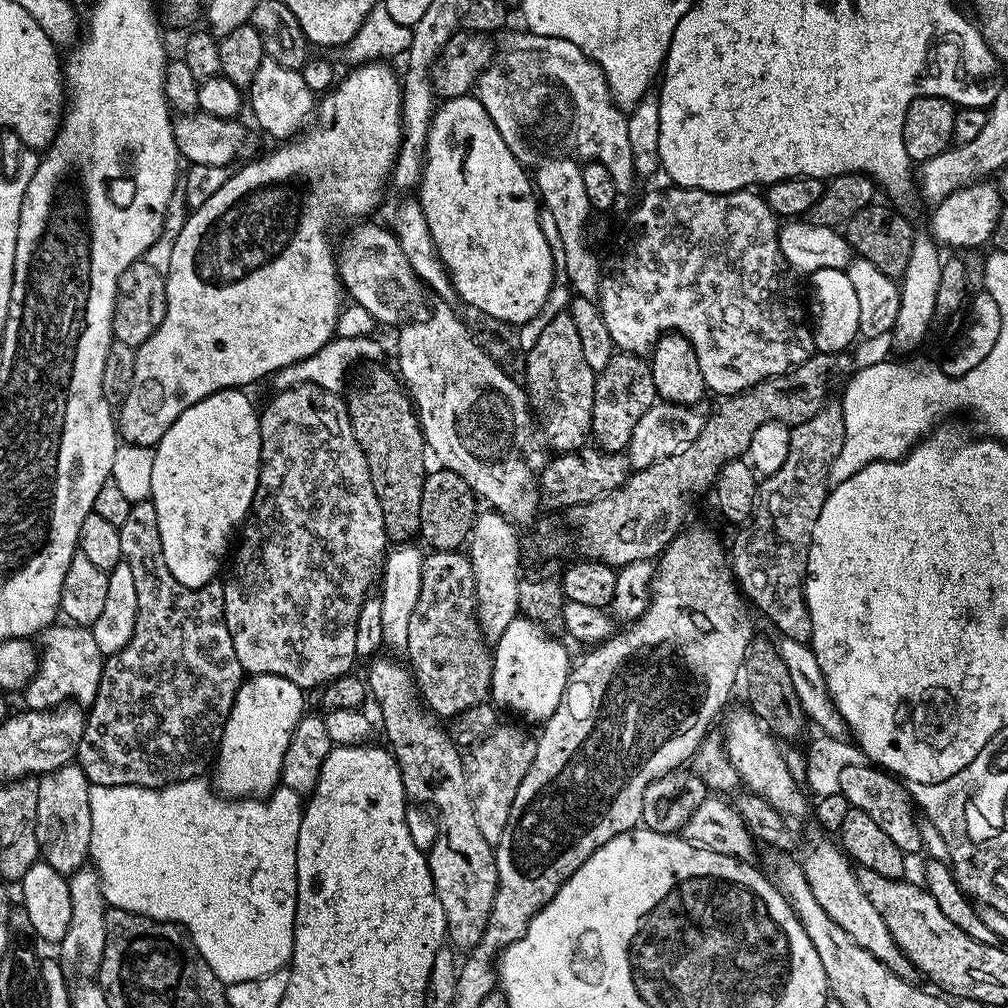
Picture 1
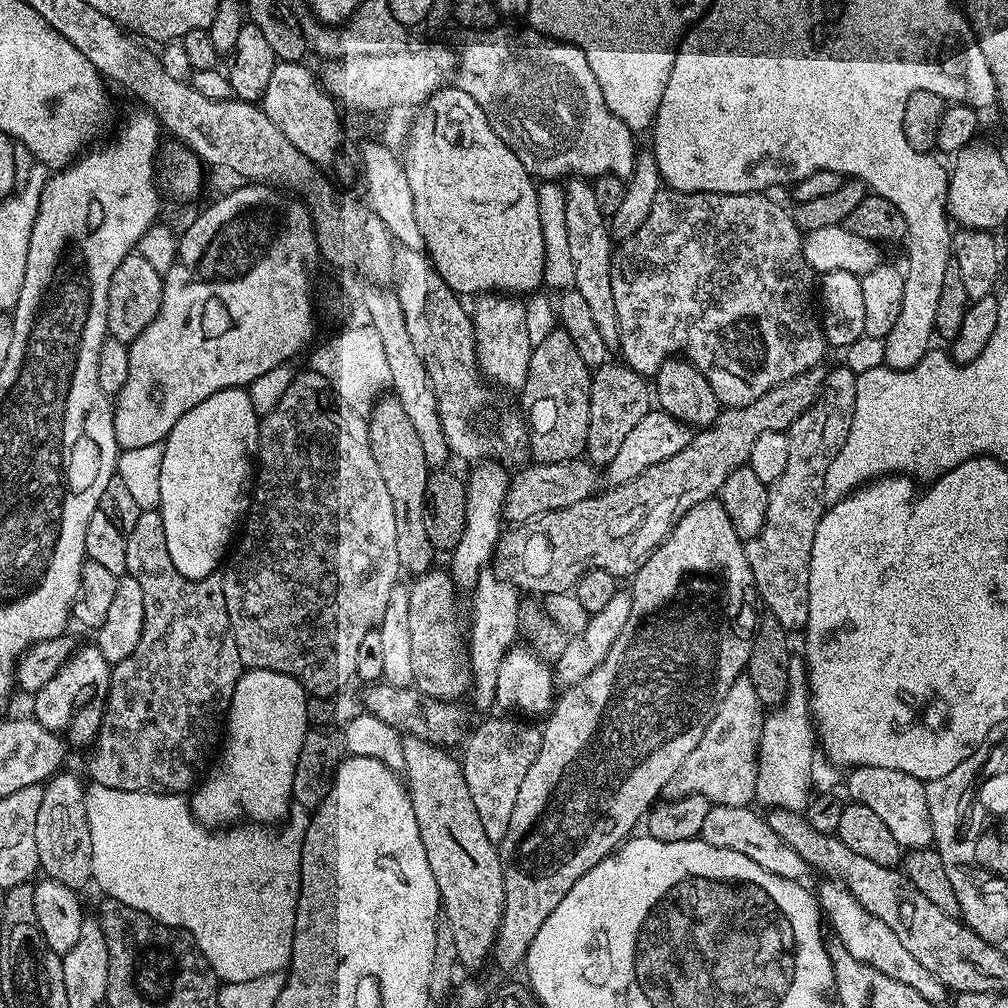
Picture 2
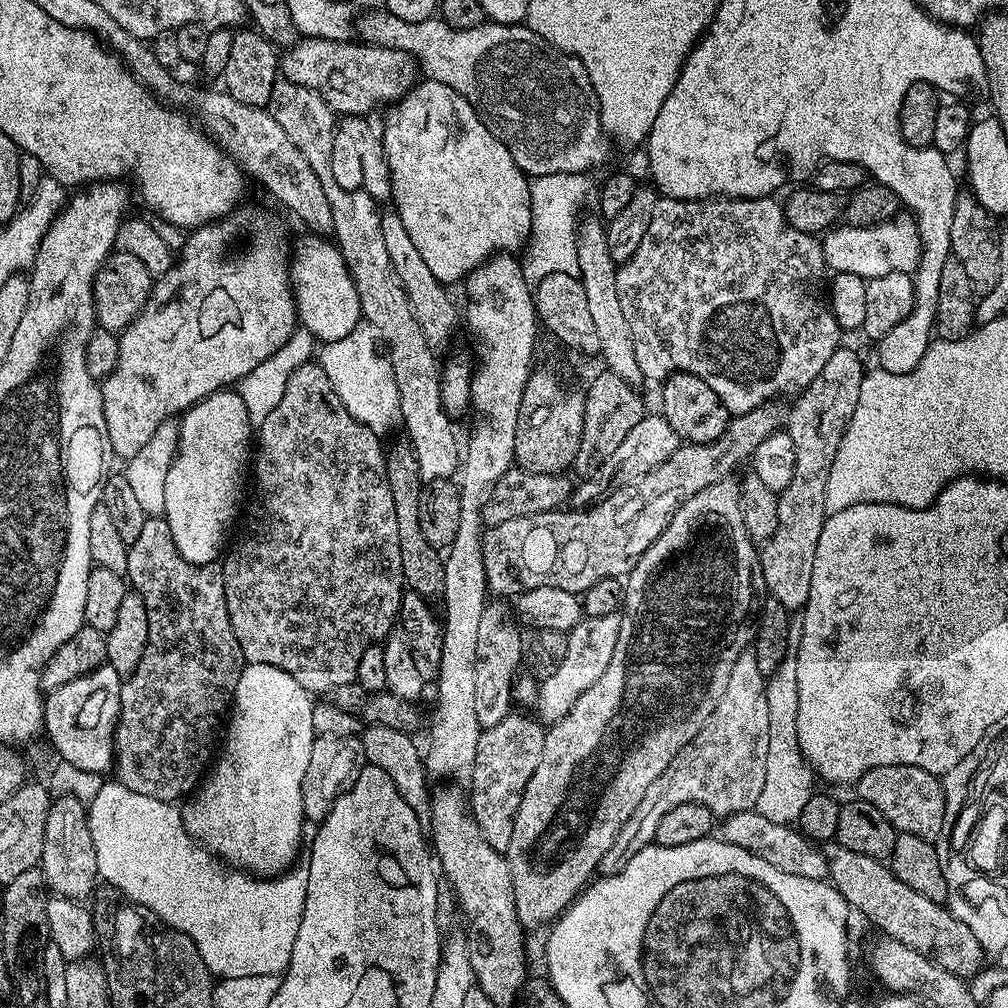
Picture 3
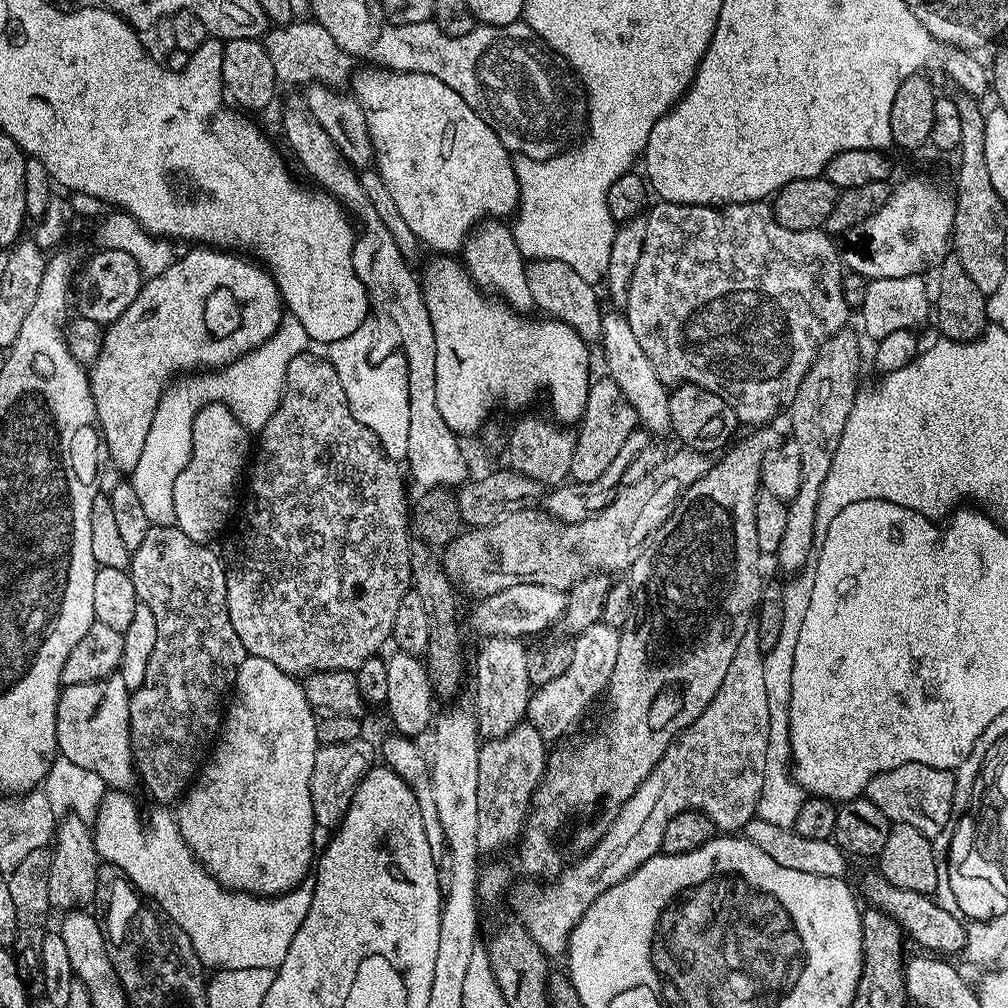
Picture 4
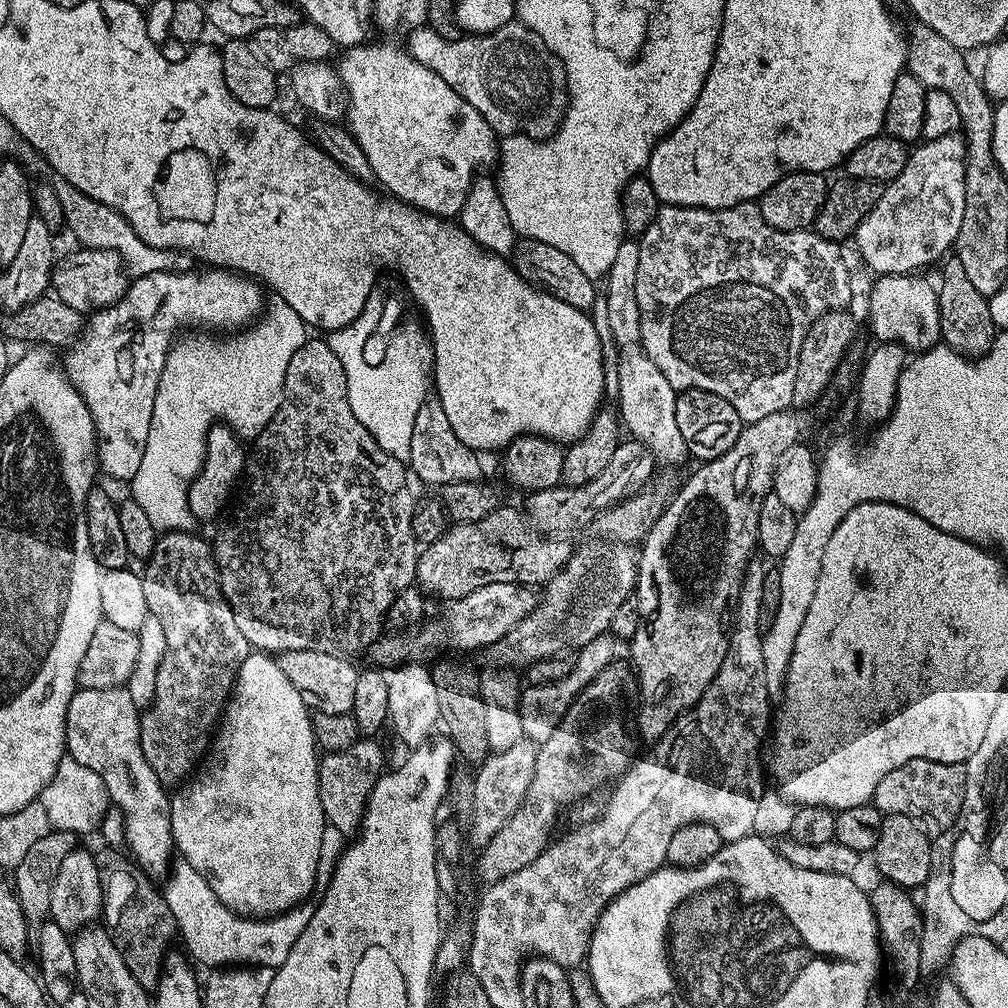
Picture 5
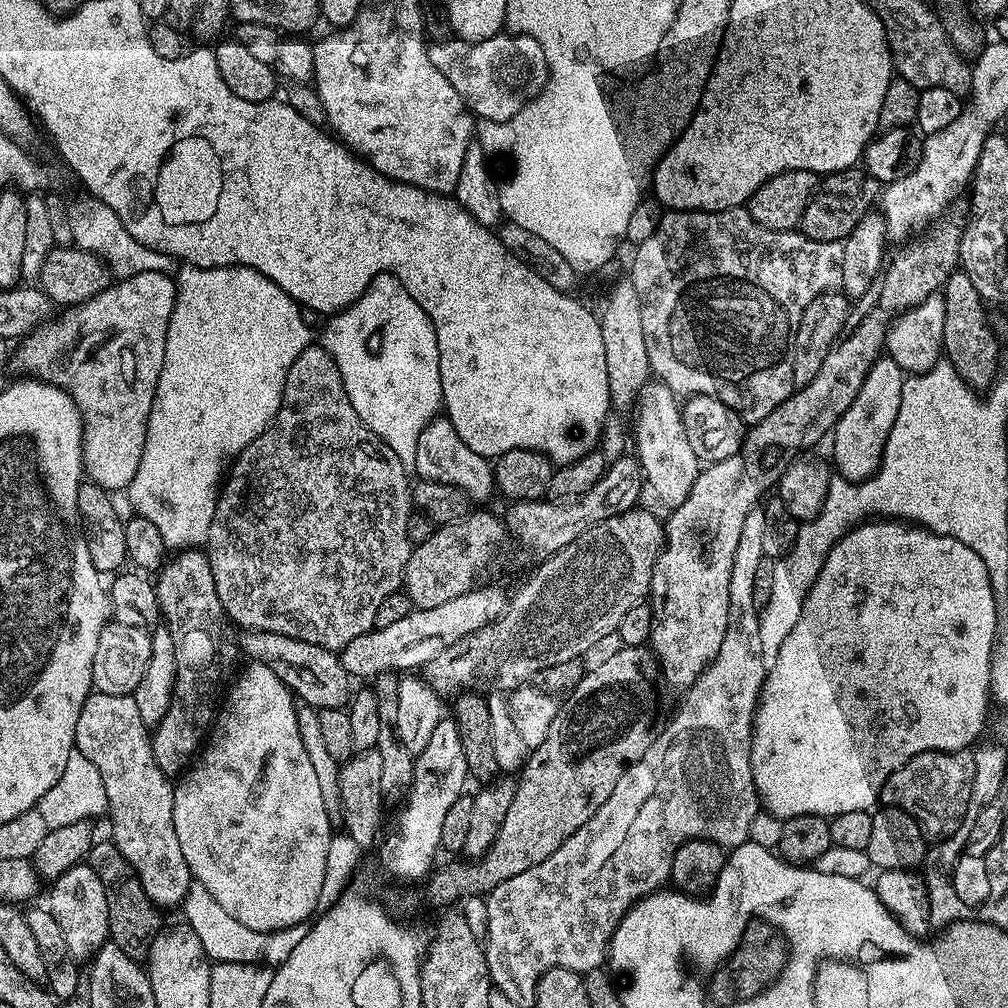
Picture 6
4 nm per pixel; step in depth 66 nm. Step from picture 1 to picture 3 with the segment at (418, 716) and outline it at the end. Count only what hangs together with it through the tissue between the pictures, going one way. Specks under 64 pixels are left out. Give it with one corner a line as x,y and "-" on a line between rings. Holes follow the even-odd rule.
444,787
448,788
440,788
437,790
437,792
435,789
435,791
431,793
432,827
430,829
430,844
434,849
434,856
438,861
438,868
442,873
443,879
448,880
450,885
453,886
453,890
456,892
456,902
459,911
462,913
462,926
464,922
464,932
462,932
462,936
463,939
467,940
469,943
468,949
470,950
470,966
476,975
476,984
498,1006
512,1004
515,1002
515,1000
517,1003
518,997
521,995
521,989
524,987
524,981
526,979
526,971
524,972
524,936
526,936
526,932
525,929
521,928
518,918
516,917
516,907
514,906
514,882
510,882
510,866
508,865
508,857
505,855
505,853
494,850
494,846
490,846
490,842
486,842
486,838
482,838
482,830
478,826
478,822
472,817
465,797
463,800
458,791
450,789
453,787

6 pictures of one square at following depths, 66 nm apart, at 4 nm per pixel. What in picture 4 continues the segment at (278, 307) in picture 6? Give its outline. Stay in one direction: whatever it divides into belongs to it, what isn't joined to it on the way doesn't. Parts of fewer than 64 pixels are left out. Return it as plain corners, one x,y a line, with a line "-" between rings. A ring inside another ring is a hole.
290,314
281,319
278,330
262,346
250,350
246,355
238,357
233,364
227,364
219,370
204,370
199,374
184,374
175,382
169,383
158,402
158,410
154,410
154,419
150,421
150,430
146,433
146,442
142,445
142,454
138,457
138,466
130,473
130,482
142,501
142,511
146,514
149,525
170,524
176,519
174,514
174,478
182,474
186,462
190,462
192,453
192,431
194,418
207,404
227,404
228,409
242,422
249,434
259,434
270,422
274,410
278,410
278,402
284,393
286,366
298,358
298,354
309,351
310,341
306,330
302,330
302,322

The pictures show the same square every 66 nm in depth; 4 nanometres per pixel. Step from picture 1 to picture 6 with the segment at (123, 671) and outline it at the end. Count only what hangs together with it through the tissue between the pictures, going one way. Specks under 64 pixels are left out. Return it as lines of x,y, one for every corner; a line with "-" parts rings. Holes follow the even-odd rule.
180,550
173,556
176,557
173,560
171,557
159,569
160,577
155,577
154,587
163,627
168,628
170,638
174,638
176,677
172,682
172,701
169,703
166,714
151,733
154,762
158,762
160,769
169,778
179,777
201,751
218,715
218,705
237,671
236,659
241,659
242,656
237,637
234,634
232,637
231,630
233,629
230,627
228,617
224,614
222,602
218,598
218,590
214,586
214,574
210,570
207,555
200,550

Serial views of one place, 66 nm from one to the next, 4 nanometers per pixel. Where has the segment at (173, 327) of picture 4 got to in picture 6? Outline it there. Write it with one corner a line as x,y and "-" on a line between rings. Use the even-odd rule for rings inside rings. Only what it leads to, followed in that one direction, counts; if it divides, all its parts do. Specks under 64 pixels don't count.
167,272
134,274
117,279
107,288
90,298
85,304
67,309
57,324
49,323
23,337
20,360
25,373
35,374
66,392
82,410
84,417
84,471
93,484
107,488
116,494
127,489
138,474
138,462
142,462
142,450
146,446
146,426
158,386
158,374
162,374
162,358
166,350
166,330
176,301
176,286

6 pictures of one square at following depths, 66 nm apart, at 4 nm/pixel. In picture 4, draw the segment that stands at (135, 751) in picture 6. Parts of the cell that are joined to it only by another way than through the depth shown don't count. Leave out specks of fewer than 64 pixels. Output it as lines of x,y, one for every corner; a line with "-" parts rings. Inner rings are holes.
118,674
98,682
64,688
56,711
56,746
70,762
94,770
112,790
137,787
138,773
130,746
130,689

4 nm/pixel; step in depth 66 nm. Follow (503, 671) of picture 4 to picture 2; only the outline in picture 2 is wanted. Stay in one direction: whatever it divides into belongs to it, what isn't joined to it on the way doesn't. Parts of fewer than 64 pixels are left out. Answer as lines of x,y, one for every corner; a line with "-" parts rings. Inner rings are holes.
485,570
480,573
471,596
472,628
470,624
466,632
466,651
468,663
472,669
470,692
471,695
476,695
478,707
488,708
496,704
498,666
502,666
502,658
518,640
520,630
518,610
520,609
522,596
511,582
502,579
492,570

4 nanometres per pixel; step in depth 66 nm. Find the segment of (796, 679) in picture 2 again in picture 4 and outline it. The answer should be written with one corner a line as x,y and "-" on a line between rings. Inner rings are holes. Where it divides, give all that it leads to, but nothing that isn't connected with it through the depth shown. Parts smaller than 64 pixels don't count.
804,570
793,575
789,583
785,583
783,603
782,630
779,631
778,642
769,652
764,653
764,671
766,685
766,707
770,713
770,742
766,742
766,774
762,778
762,794
758,794
756,816
762,822
770,822
770,826
791,828
798,818
798,810
802,810
802,802
806,793
790,774
792,747
790,746
790,678
794,674
794,646
798,646
798,633
802,630
802,622
806,618
806,610
810,606
810,590
814,590
814,578
811,571

